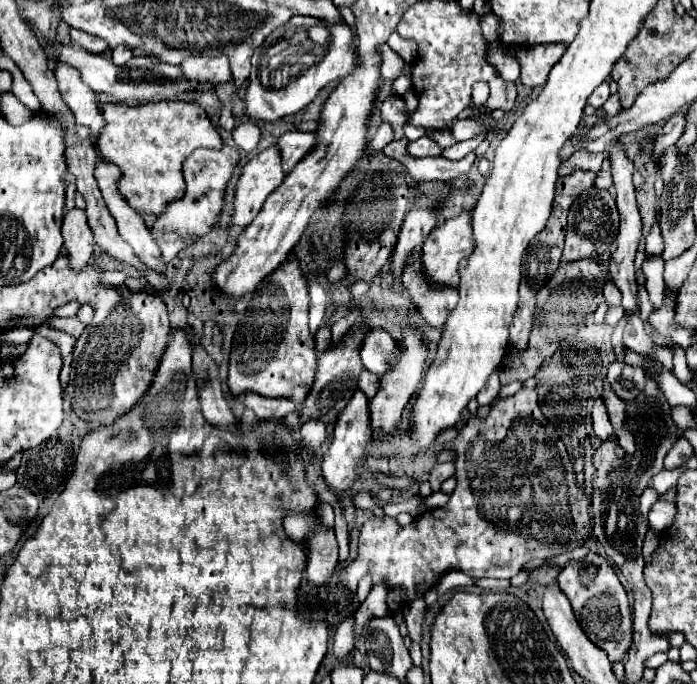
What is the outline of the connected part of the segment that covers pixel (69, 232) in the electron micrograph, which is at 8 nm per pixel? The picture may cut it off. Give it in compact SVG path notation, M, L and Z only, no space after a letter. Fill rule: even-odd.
M71 209L65 213L63 219L63 239L65 239L65 251L69 257L71 269L79 271L83 269L91 257L93 257L93 233L87 225L85 211Z

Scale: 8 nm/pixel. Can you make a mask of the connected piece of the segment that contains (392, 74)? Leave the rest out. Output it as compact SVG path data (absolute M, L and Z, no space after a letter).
M381 45L379 55L381 55L381 75L383 75L383 79L399 77L405 61L397 53L393 53L393 49L389 45Z

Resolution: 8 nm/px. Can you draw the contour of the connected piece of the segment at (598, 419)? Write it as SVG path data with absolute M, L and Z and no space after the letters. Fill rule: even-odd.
M601 397L593 405L593 431L601 439L607 439L613 433L613 427L609 423L609 415L607 415L607 409Z

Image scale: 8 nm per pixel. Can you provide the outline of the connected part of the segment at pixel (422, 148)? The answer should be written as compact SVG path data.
M421 137L417 141L411 141L407 147L411 157L439 157L441 155L441 147L431 141L429 137Z

